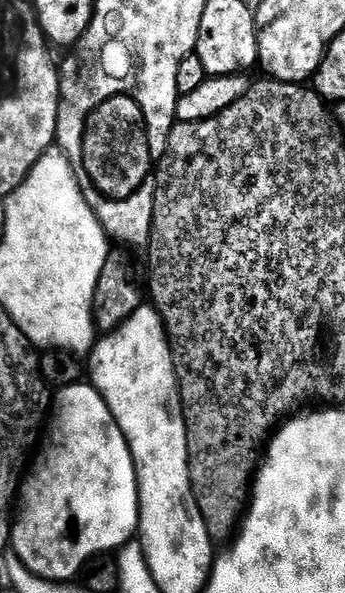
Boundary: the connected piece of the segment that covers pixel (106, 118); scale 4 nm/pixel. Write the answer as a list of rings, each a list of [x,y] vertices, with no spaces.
[[[113,96],[108,98],[86,120],[86,129],[82,135],[80,156],[82,168],[88,179],[94,183],[98,192],[103,192],[110,202],[126,202],[133,192],[142,188],[142,183],[152,176],[152,157],[148,146],[146,119],[140,106],[131,96]]]

